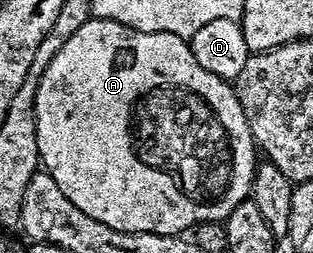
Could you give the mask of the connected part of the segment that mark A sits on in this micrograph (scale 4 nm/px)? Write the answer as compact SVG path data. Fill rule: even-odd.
M90 17L84 27L67 37L63 49L59 49L57 56L51 57L47 69L41 74L35 93L35 117L41 167L55 177L55 185L67 193L67 201L79 205L87 217L95 217L95 221L103 221L103 225L111 225L111 229L116 231L181 235L184 227L185 230L192 229L195 224L208 219L225 220L235 205L239 205L242 199L250 198L253 190L252 177L259 162L259 151L251 145L247 117L241 115L234 88L228 82L219 81L217 76L209 75L207 69L193 59L193 52L175 35L147 35L119 21Z

